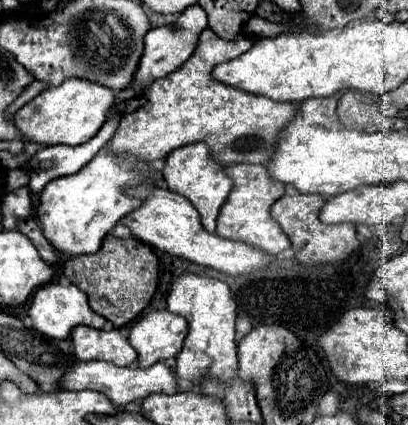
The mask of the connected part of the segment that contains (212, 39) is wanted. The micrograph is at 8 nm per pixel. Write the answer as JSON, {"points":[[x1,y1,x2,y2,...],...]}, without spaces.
{"points":[[204,29,190,59,166,77,156,79,144,91,148,103,122,117,108,147,118,155,128,153,142,161,154,161,182,145,204,141,208,143,214,159,222,165,270,163,280,143,282,129,286,129,286,123,292,123,292,117,296,119,298,105,272,101,264,95,252,95,212,77,212,69,218,63,246,53,252,45,254,39,246,35,238,35,228,41,218,37,212,29]]}

